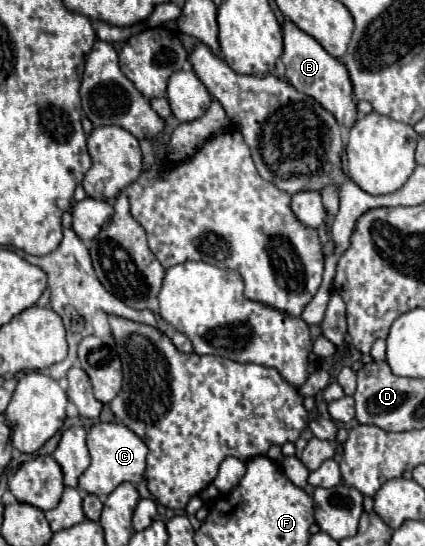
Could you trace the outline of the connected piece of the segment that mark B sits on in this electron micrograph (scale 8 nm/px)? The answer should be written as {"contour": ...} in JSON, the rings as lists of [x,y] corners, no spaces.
{"contour":[[[286,22],[282,32],[284,32],[284,52],[282,52],[280,60],[286,66],[288,82],[296,90],[318,100],[328,112],[332,112],[336,116],[336,120],[340,124],[344,124],[346,128],[352,128],[354,120],[358,116],[358,108],[356,108],[354,90],[350,84],[350,76],[346,72],[346,66],[338,58],[330,56],[312,36],[308,36],[300,28],[296,28],[292,22]]]}

